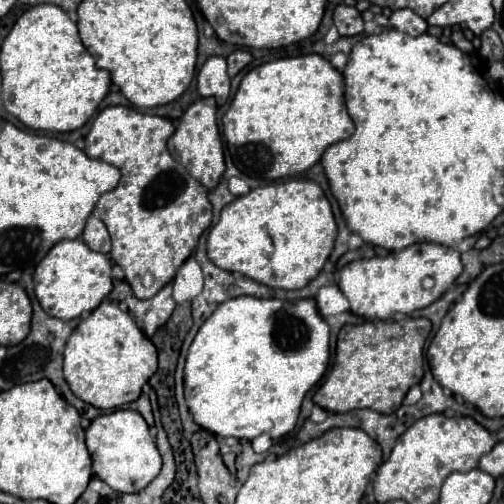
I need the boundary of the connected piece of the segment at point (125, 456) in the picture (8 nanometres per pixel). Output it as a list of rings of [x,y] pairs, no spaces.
[[[113,410],[101,414],[87,428],[87,450],[93,460],[93,472],[117,492],[143,490],[161,470],[161,454],[149,434],[149,426],[135,410]]]

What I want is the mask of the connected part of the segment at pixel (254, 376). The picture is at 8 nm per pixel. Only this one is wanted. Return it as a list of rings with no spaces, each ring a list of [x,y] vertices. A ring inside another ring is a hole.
[[[253,296],[231,298],[219,304],[205,320],[189,348],[185,364],[185,400],[193,420],[213,434],[247,440],[269,434],[277,440],[295,428],[305,394],[321,381],[330,361],[330,327],[319,314],[315,298],[295,302]]]

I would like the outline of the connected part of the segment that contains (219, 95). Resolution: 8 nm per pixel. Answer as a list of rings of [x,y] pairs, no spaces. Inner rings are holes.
[[[221,56],[209,58],[197,74],[197,90],[201,96],[213,96],[219,104],[225,104],[231,90],[227,76],[227,60]]]

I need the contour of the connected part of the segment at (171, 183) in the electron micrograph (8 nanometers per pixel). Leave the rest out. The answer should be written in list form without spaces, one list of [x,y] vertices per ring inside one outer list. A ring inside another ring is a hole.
[[[109,106],[93,120],[89,134],[85,136],[85,154],[89,158],[97,158],[109,162],[121,170],[121,182],[111,192],[105,192],[93,214],[105,222],[111,236],[111,260],[119,264],[125,272],[125,280],[133,288],[137,298],[153,298],[165,284],[169,284],[179,270],[179,266],[193,254],[199,236],[211,226],[213,208],[207,198],[207,190],[201,182],[191,178],[187,168],[173,160],[167,150],[167,140],[175,132],[171,120],[141,114],[127,106]]]

